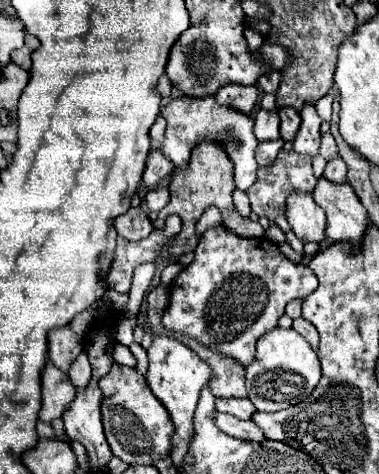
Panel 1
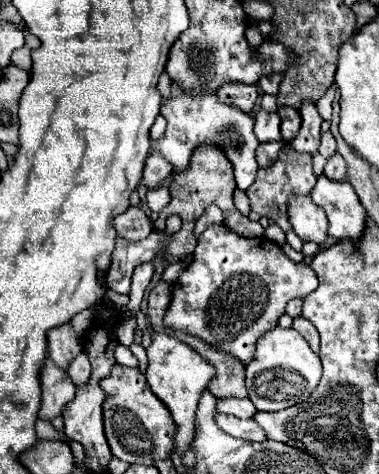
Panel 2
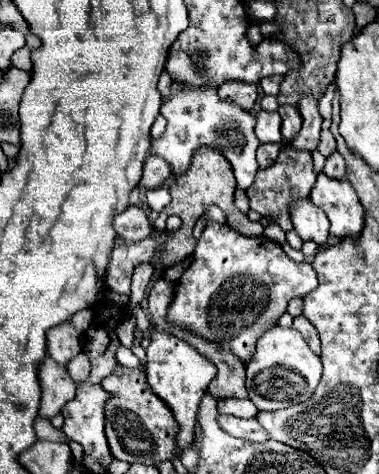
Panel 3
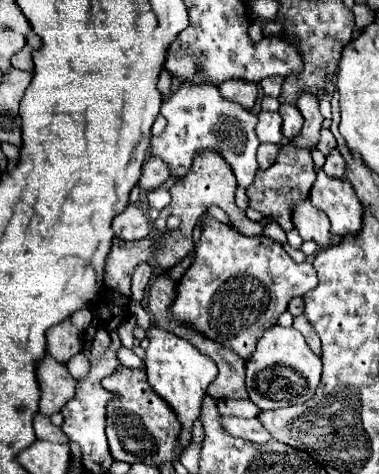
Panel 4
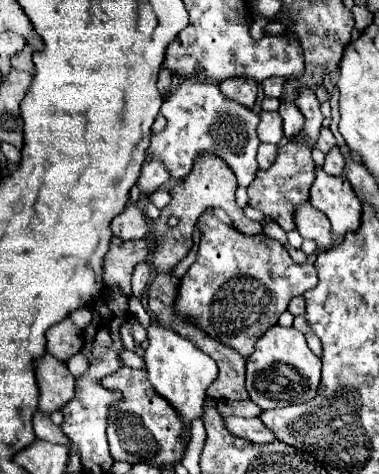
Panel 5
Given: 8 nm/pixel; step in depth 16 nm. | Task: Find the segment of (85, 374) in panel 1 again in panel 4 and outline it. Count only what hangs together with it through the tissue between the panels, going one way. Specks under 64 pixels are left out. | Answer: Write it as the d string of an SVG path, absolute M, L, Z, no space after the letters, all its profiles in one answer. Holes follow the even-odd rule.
M80 352L66 364L66 368L68 368L68 372L72 374L72 378L74 378L76 382L80 382L80 380L84 380L84 376L88 376L90 363L85 354Z

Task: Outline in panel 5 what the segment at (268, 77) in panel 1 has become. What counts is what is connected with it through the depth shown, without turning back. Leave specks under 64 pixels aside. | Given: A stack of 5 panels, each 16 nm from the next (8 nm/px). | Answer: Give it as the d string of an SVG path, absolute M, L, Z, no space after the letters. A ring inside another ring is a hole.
M272 76L272 78L262 80L262 90L264 90L264 94L266 94L266 96L280 98L280 96L282 96L282 84L284 84L284 78Z

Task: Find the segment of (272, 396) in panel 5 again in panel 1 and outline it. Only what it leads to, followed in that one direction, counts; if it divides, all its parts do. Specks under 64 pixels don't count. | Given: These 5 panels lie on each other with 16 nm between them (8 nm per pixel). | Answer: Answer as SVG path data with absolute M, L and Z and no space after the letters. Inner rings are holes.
M274 328L264 334L256 346L254 364L246 368L246 388L248 398L260 412L278 412L290 408L310 396L320 380L320 362L316 352L310 348L308 340L296 330Z

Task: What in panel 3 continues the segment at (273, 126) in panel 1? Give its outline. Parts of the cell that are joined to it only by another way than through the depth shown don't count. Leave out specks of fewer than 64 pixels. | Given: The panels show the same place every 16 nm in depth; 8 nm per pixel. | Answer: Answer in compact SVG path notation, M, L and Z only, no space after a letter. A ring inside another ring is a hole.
M260 110L256 114L256 136L260 142L280 142L282 134L280 134L280 116L278 112L266 112Z

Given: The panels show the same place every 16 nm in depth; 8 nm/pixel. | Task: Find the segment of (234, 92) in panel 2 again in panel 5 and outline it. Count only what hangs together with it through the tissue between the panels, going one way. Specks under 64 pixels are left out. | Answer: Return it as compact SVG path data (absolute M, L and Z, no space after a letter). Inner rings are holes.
M224 80L220 84L220 92L228 98L234 100L246 108L252 108L258 96L258 84L254 80Z

